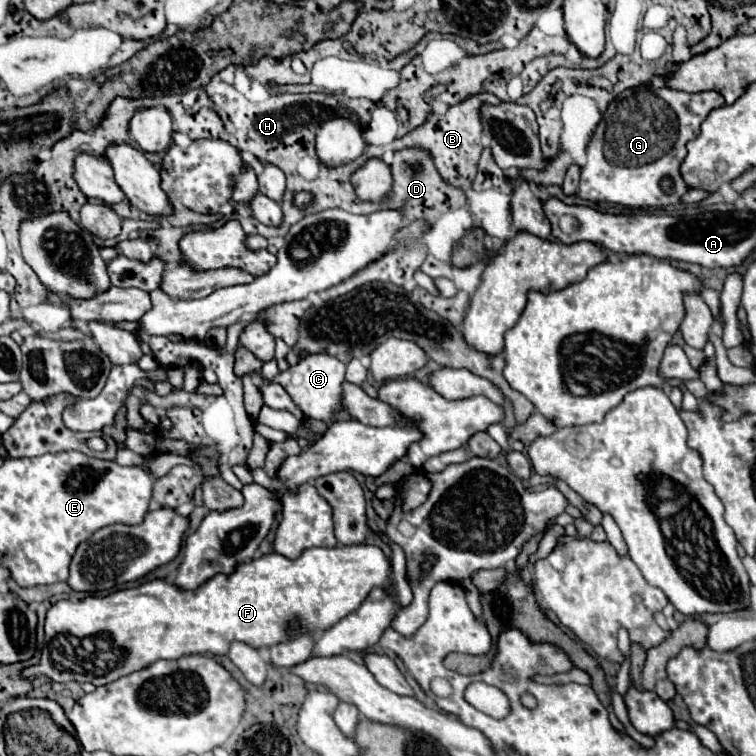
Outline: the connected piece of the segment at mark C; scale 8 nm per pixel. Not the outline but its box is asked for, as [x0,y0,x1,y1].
[274,353,346,421]

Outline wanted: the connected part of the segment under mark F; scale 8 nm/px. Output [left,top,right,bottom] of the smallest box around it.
[24,545,394,687]

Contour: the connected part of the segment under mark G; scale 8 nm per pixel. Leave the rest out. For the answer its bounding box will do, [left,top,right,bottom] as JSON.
[578,85,724,209]

